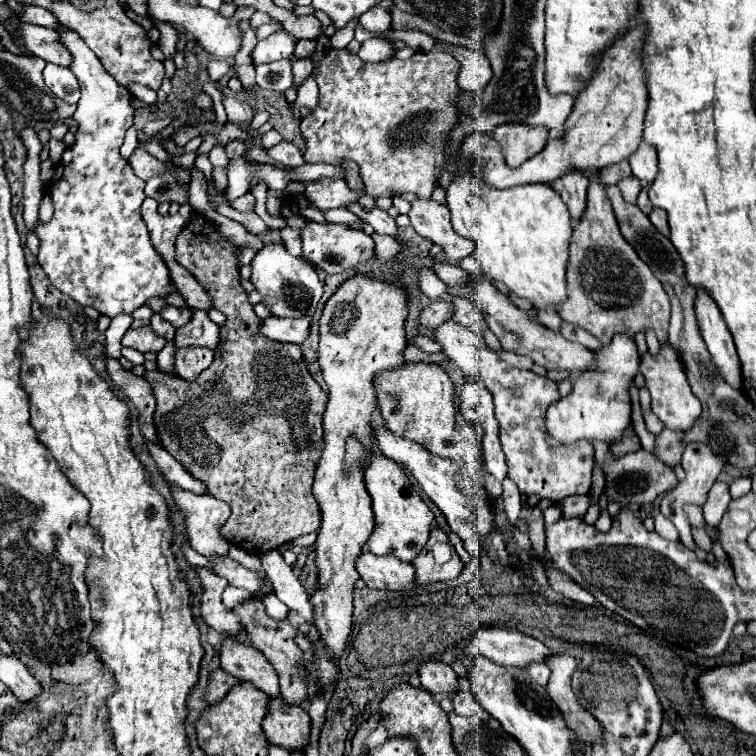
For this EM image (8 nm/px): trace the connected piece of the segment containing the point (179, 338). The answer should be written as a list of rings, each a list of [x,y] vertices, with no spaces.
[[[200,309],[192,311],[192,319],[176,329],[174,347],[186,347],[186,345],[202,345],[216,349],[218,345],[218,325],[208,319],[208,315]]]

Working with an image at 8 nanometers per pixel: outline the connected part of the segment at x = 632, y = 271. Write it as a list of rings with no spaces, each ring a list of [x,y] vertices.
[[[590,183],[588,187],[588,205],[582,221],[574,227],[566,275],[568,301],[558,309],[566,323],[590,331],[604,345],[608,345],[618,333],[634,337],[646,329],[652,329],[662,345],[668,341],[668,293],[632,245],[622,237],[602,183]]]

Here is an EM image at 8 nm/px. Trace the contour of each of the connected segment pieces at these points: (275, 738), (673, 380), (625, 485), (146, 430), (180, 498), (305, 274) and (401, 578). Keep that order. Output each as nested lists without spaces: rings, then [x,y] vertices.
[[[282,697],[268,701],[268,715],[264,717],[262,729],[274,745],[284,749],[304,749],[310,735],[310,717],[298,705],[288,705]]]
[[[666,343],[664,347],[660,347],[660,353],[656,357],[652,355],[644,355],[642,363],[640,363],[640,373],[646,379],[646,387],[650,389],[652,395],[652,413],[664,423],[664,427],[668,429],[684,429],[688,431],[694,423],[694,419],[700,415],[702,407],[700,401],[696,399],[696,395],[692,395],[692,389],[686,381],[684,375],[684,367],[678,359],[678,353]]]
[[[594,441],[594,453],[596,453],[596,465],[604,471],[606,499],[618,501],[622,507],[652,503],[658,495],[670,491],[678,483],[672,467],[668,467],[664,461],[656,459],[652,453],[646,453],[644,449],[640,449],[636,453],[628,453],[624,457],[614,457],[606,443]]]
[[[104,357],[106,361],[106,371],[110,375],[110,379],[114,381],[114,385],[124,391],[124,395],[134,403],[136,411],[138,411],[138,423],[140,423],[140,431],[148,441],[160,443],[156,439],[156,429],[152,423],[152,413],[154,413],[154,393],[150,389],[150,385],[146,383],[144,377],[136,377],[130,371],[124,371],[122,365],[118,363],[118,359],[112,357]]]
[[[170,483],[174,505],[184,515],[186,533],[194,551],[208,555],[228,555],[230,543],[220,535],[220,527],[230,517],[230,507],[212,497],[184,491]]]
[[[266,243],[260,251],[256,251],[250,267],[250,281],[256,291],[284,291],[284,317],[304,317],[314,313],[322,297],[322,285],[316,269],[308,265],[306,259],[290,255],[282,243]]]
[[[362,553],[360,559],[356,559],[356,571],[372,589],[414,591],[418,587],[412,563],[398,561],[392,555],[378,557],[372,553]]]

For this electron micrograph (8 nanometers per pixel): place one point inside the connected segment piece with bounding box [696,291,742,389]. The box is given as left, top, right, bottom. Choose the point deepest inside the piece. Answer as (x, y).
(716, 336)

